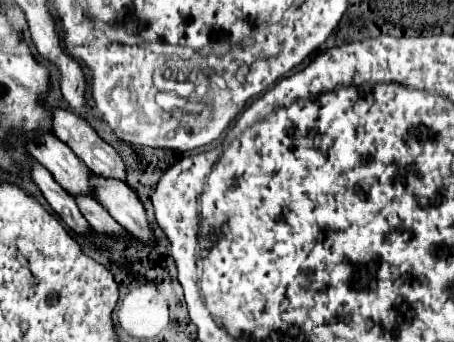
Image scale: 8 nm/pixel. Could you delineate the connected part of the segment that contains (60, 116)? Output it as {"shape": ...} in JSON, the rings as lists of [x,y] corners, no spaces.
{"shape":[[[56,109],[52,111],[52,133],[60,141],[64,141],[92,173],[124,179],[126,165],[122,157],[114,147],[110,147],[96,135],[96,131],[88,125],[86,119],[78,117],[72,111]]]}

